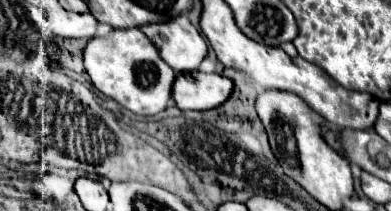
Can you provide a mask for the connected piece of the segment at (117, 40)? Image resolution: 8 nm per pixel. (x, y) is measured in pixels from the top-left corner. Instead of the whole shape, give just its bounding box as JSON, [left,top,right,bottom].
[85,28,175,116]

